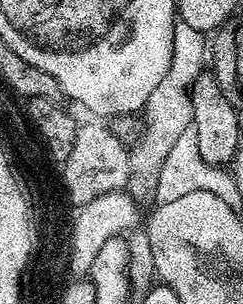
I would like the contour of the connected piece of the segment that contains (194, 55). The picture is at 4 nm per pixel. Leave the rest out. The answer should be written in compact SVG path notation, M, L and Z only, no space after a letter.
M177 21L174 30L174 48L171 49L171 64L167 69L166 74L163 76L161 83L154 88L154 91L150 92L150 96L147 98L147 104L142 111L142 117L144 117L144 130L138 140L133 144L128 156L128 172L127 172L127 184L125 186L125 192L133 201L142 206L144 202L152 202L156 197L158 178L160 178L160 172L162 166L164 166L164 160L170 153L171 148L177 146L178 139L182 136L182 133L192 124L193 120L193 100L191 96L193 81L197 79L200 73L202 73L204 66L202 62L206 60L208 54L208 46L205 35L185 22Z

